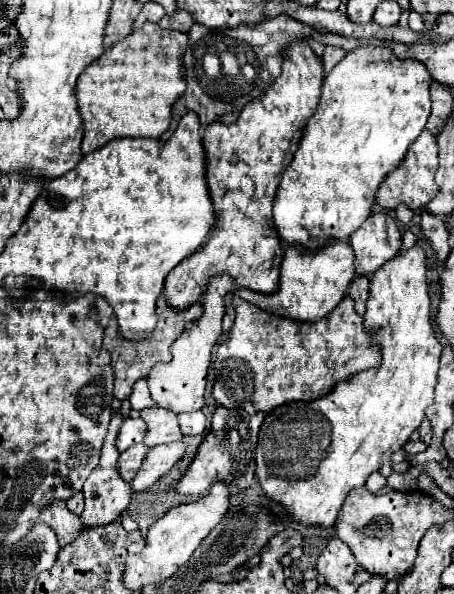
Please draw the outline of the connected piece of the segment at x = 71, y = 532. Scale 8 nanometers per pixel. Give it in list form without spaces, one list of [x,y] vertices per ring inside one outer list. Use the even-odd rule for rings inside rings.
[[[65,501],[47,503],[47,507],[43,507],[43,511],[39,511],[39,521],[55,527],[55,533],[57,533],[61,545],[71,543],[79,535],[79,529],[81,529],[79,517],[71,515],[71,511],[67,511]]]

